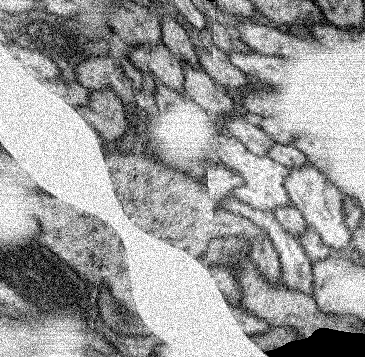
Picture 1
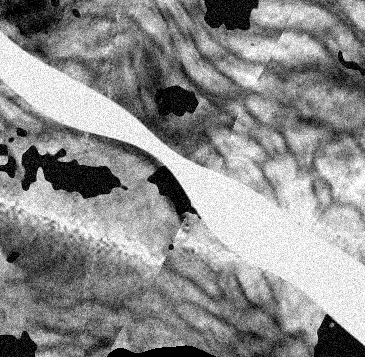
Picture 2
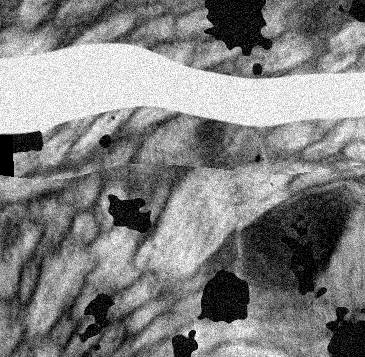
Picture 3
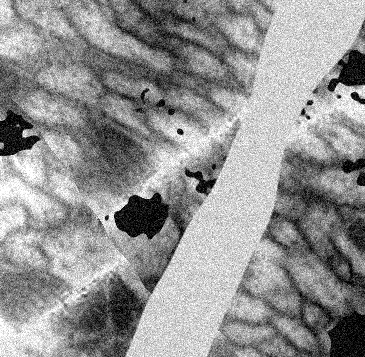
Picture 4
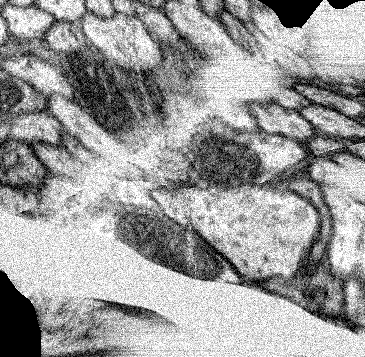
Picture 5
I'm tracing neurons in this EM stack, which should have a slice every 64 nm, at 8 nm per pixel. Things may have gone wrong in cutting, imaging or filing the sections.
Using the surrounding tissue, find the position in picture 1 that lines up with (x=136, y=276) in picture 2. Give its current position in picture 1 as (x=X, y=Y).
(x=125, y=347)

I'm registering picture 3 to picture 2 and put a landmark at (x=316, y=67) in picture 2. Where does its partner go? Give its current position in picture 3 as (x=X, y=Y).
(x=88, y=148)

